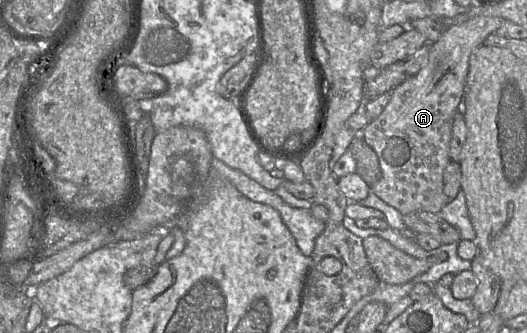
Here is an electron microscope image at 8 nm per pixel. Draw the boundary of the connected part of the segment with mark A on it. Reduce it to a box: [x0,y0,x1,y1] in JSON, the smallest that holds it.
[359,16,506,215]

